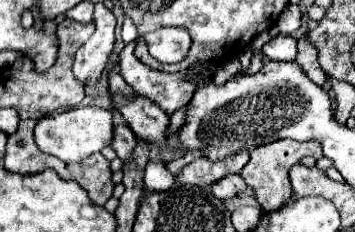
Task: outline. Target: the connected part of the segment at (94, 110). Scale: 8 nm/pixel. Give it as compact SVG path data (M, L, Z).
M78 107L78 109L70 109L64 113L40 119L34 129L34 137L36 137L36 145L44 153L54 155L66 163L74 163L110 145L112 131L114 131L114 119L110 111L100 109L100 107Z

